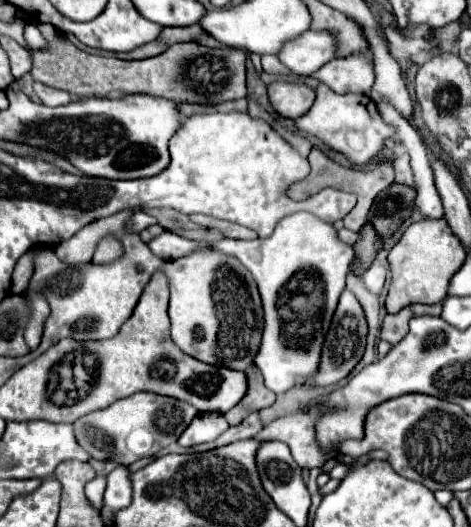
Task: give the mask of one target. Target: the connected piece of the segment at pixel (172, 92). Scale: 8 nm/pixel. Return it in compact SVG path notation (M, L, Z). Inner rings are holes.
M36 23L46 39L44 49L28 49L32 57L32 79L68 91L76 97L106 97L114 91L162 97L174 103L218 105L246 97L246 53L242 49L210 49L200 43L174 43L158 57L142 61L122 61L114 57L90 55L74 47L62 33L46 23Z

